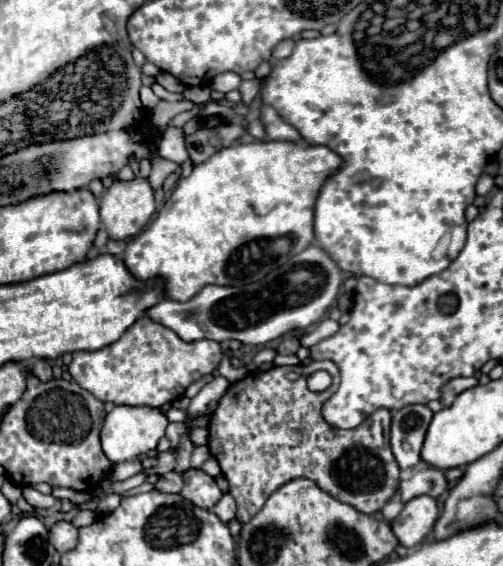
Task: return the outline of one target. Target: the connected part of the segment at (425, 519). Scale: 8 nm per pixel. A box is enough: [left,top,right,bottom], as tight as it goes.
[392,495,440,549]

